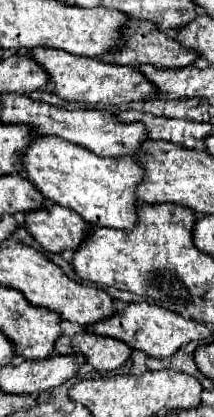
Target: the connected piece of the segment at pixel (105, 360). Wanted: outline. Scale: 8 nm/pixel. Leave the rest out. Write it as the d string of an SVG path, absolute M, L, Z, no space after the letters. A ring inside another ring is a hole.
M99 336L97 344L91 348L91 352L87 352L87 362L99 372L103 372L103 370L109 372L109 370L117 370L125 362L129 362L131 352L133 350L129 346L125 346L125 342L107 338L107 336Z

